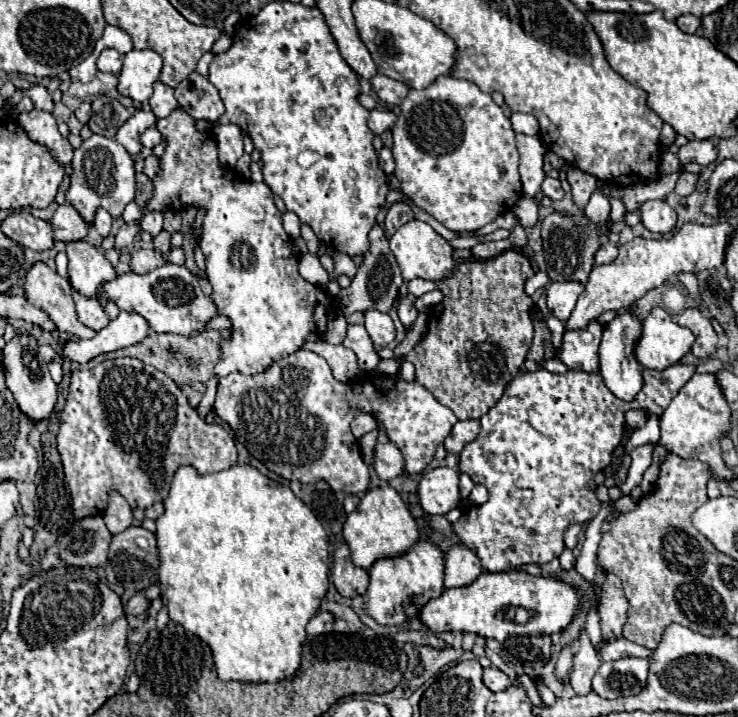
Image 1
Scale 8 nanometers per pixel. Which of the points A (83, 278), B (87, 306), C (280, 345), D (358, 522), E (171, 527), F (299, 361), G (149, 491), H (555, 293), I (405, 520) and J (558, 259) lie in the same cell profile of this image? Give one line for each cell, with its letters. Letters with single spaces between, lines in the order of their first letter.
A
B
C
D I
E
F
G
H
J

